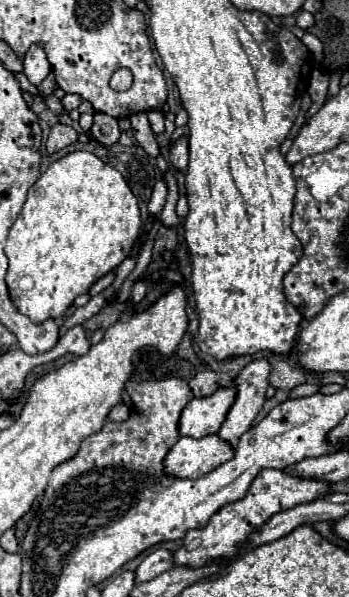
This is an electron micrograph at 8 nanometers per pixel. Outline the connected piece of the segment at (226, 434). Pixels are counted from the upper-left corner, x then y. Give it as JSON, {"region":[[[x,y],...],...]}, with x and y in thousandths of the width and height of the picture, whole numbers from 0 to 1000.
{"region":[[[759,601],[719,605],[691,628],[673,635],[679,662],[673,672],[628,719],[628,735],[650,739],[668,752],[685,742],[685,732],[719,719],[725,702],[759,675],[759,655],[771,648],[777,611]]]}

